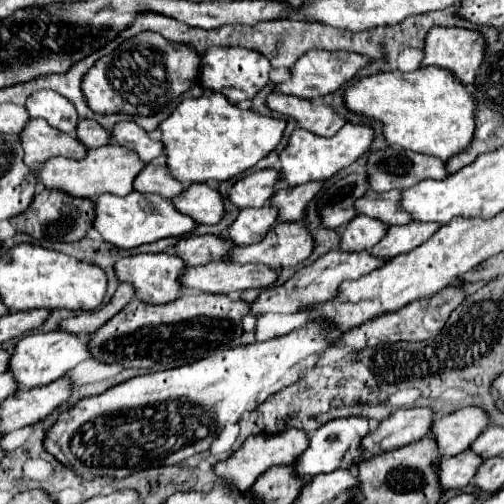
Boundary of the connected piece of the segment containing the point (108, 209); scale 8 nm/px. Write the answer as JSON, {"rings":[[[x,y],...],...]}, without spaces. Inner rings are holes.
{"rings":[[[132,191],[126,197],[118,195],[100,195],[94,199],[94,225],[92,225],[104,241],[120,247],[134,249],[144,243],[154,243],[164,237],[182,237],[194,229],[194,221],[182,213],[178,213],[168,199],[160,195],[146,195]]]}

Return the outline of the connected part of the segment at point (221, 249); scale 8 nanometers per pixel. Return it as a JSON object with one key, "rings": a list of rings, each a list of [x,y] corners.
{"rings":[[[202,235],[202,237],[186,237],[172,245],[174,255],[184,261],[186,267],[206,265],[210,261],[224,261],[230,253],[232,243],[216,237],[216,235]]]}

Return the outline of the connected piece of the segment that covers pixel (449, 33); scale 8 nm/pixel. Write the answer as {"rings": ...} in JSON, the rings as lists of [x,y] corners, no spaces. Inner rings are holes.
{"rings":[[[434,27],[428,31],[426,41],[424,41],[424,59],[420,67],[436,65],[442,69],[448,69],[456,79],[464,85],[474,81],[476,69],[480,67],[484,59],[484,39],[480,33],[470,31],[470,29],[460,29],[460,27]]]}

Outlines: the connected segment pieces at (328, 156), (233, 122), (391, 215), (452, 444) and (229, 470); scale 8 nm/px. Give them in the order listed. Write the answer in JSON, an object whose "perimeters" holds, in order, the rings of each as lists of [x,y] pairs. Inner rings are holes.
{"perimeters":[[[[346,123],[334,137],[318,137],[304,129],[294,129],[288,145],[280,153],[280,183],[302,185],[308,181],[324,181],[338,173],[340,169],[352,165],[360,155],[364,155],[374,139],[374,131],[368,125]]],[[[204,93],[198,99],[184,99],[168,119],[158,125],[160,141],[166,149],[168,173],[186,183],[226,181],[266,157],[282,139],[286,123],[262,117],[250,109],[240,109],[220,93]]],[[[386,191],[386,193],[366,193],[362,195],[354,209],[356,215],[366,215],[378,221],[384,221],[386,225],[406,225],[410,221],[410,215],[402,211],[400,203],[400,191]]],[[[462,407],[434,421],[432,437],[438,441],[440,457],[454,457],[470,449],[472,441],[488,427],[490,415],[482,407]]],[[[288,429],[288,431],[282,431],[278,435],[254,435],[254,437],[248,437],[242,443],[242,447],[232,453],[230,459],[218,463],[214,471],[224,483],[232,483],[234,487],[238,487],[242,491],[248,491],[254,485],[254,481],[272,465],[294,463],[304,453],[306,445],[308,445],[308,435],[302,429]]]]}

